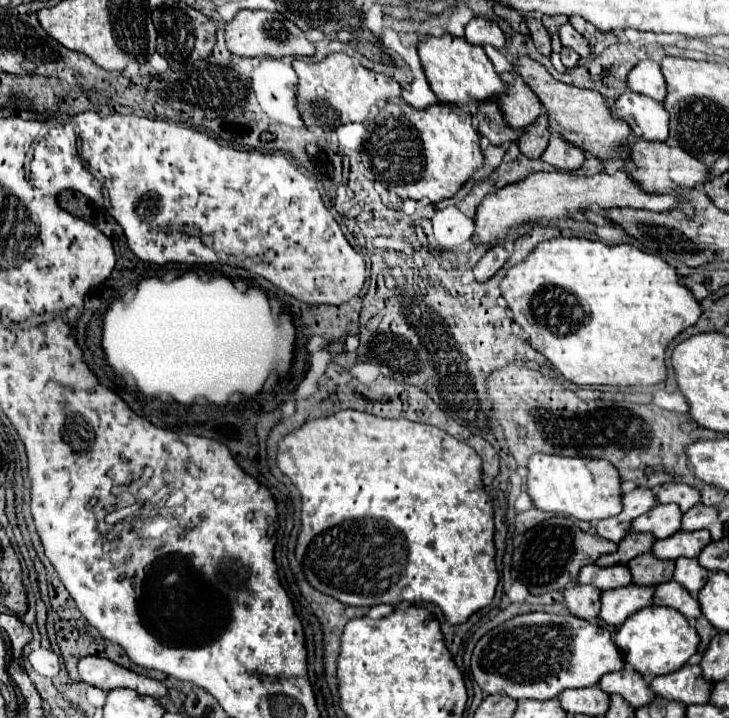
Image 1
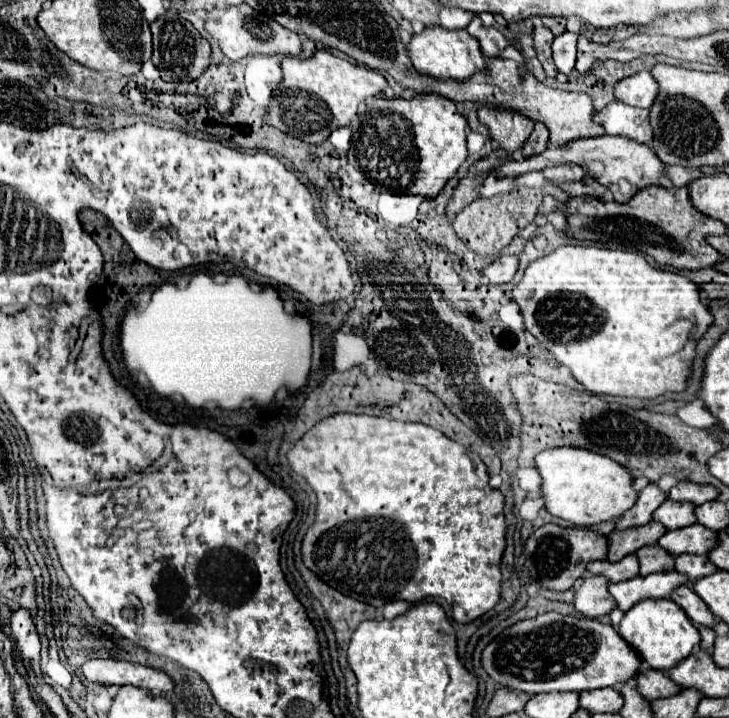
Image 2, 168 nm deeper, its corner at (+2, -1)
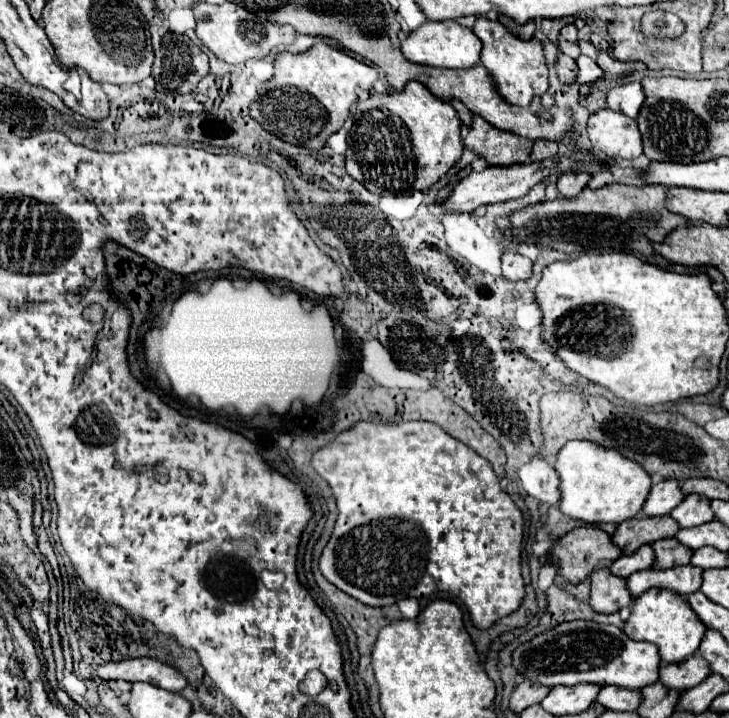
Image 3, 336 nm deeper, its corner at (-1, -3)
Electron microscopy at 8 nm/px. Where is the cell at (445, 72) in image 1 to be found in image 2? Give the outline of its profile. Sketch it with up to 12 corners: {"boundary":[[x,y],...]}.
{"boundary":[[426,27],[408,57],[436,79],[468,79],[486,67],[466,29]]}

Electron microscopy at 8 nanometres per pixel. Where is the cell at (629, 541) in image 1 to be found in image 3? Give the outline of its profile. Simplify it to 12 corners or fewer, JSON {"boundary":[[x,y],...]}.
{"boundary":[[669,515],[623,521],[613,543],[623,555],[675,537],[679,525]]}

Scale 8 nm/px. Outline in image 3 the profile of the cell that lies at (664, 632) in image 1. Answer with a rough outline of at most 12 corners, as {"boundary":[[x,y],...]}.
{"boundary":[[649,589],[625,635],[659,647],[665,663],[691,657],[707,631],[685,597]]}

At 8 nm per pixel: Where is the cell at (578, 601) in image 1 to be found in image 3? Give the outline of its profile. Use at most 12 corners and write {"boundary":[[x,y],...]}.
{"boundary":[[609,569],[591,573],[589,605],[615,613],[631,603],[625,579]]}

